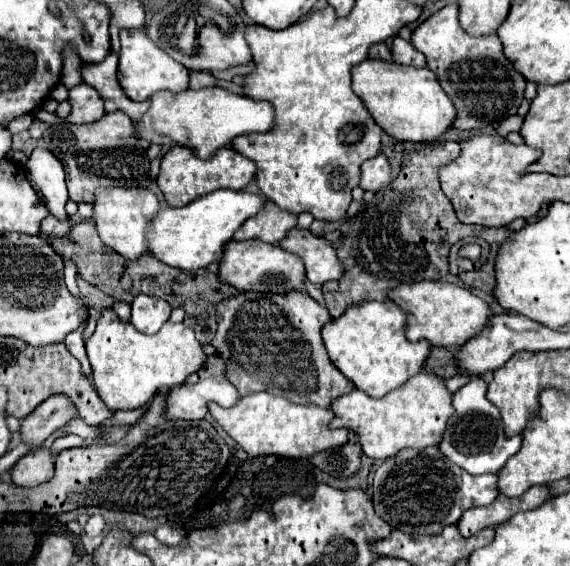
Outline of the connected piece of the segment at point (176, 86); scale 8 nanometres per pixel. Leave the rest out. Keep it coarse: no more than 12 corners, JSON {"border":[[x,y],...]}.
{"border":[[121,30],[117,80],[135,102],[181,92],[189,70],[143,30]]}

